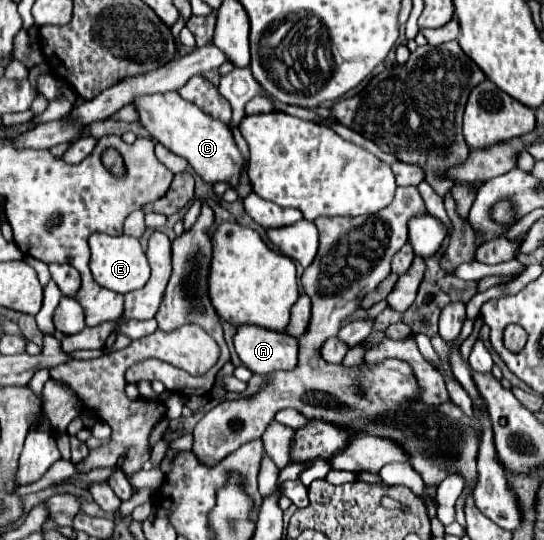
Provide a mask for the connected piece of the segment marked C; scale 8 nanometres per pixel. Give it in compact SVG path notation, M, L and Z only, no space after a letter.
M176 91L156 93L136 99L136 107L140 113L140 121L150 137L162 143L166 149L184 157L190 167L202 177L206 183L228 183L232 189L238 189L240 177L244 171L244 155L240 153L230 127L224 121L218 121L206 113L202 113L196 105L184 101Z

